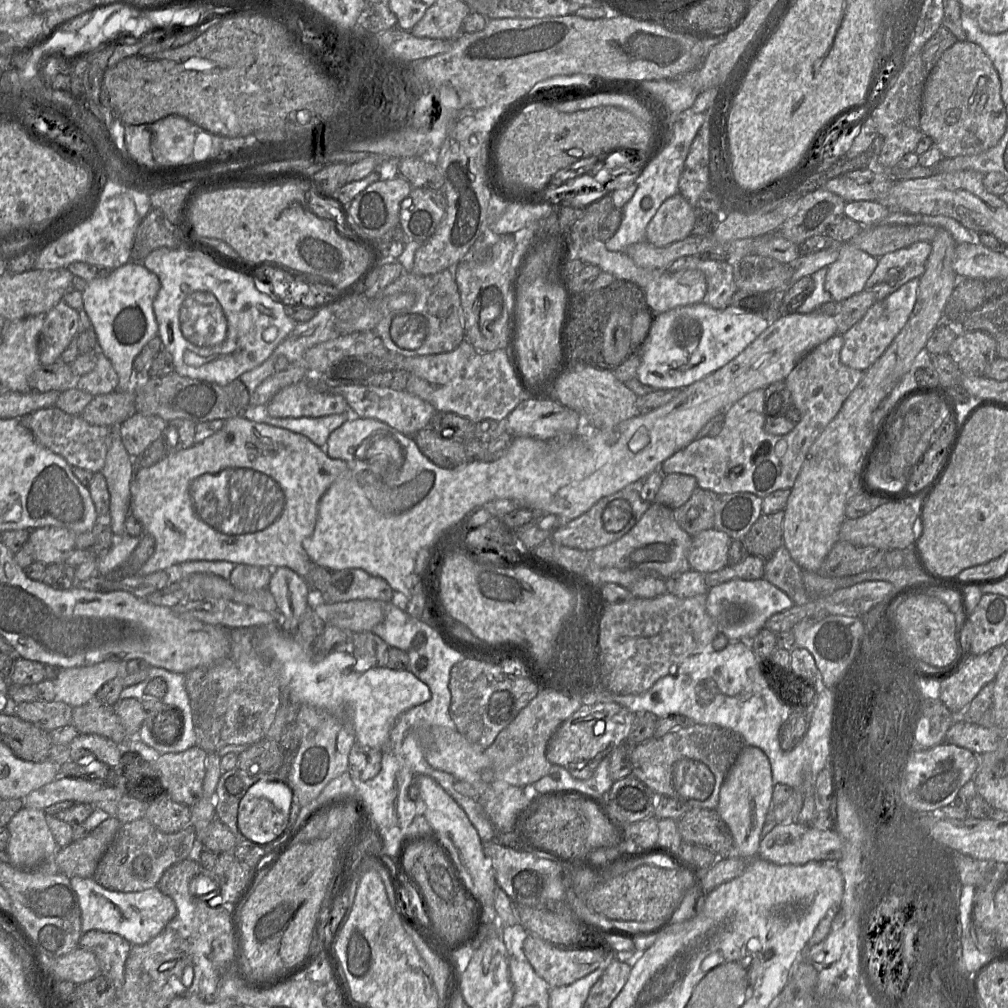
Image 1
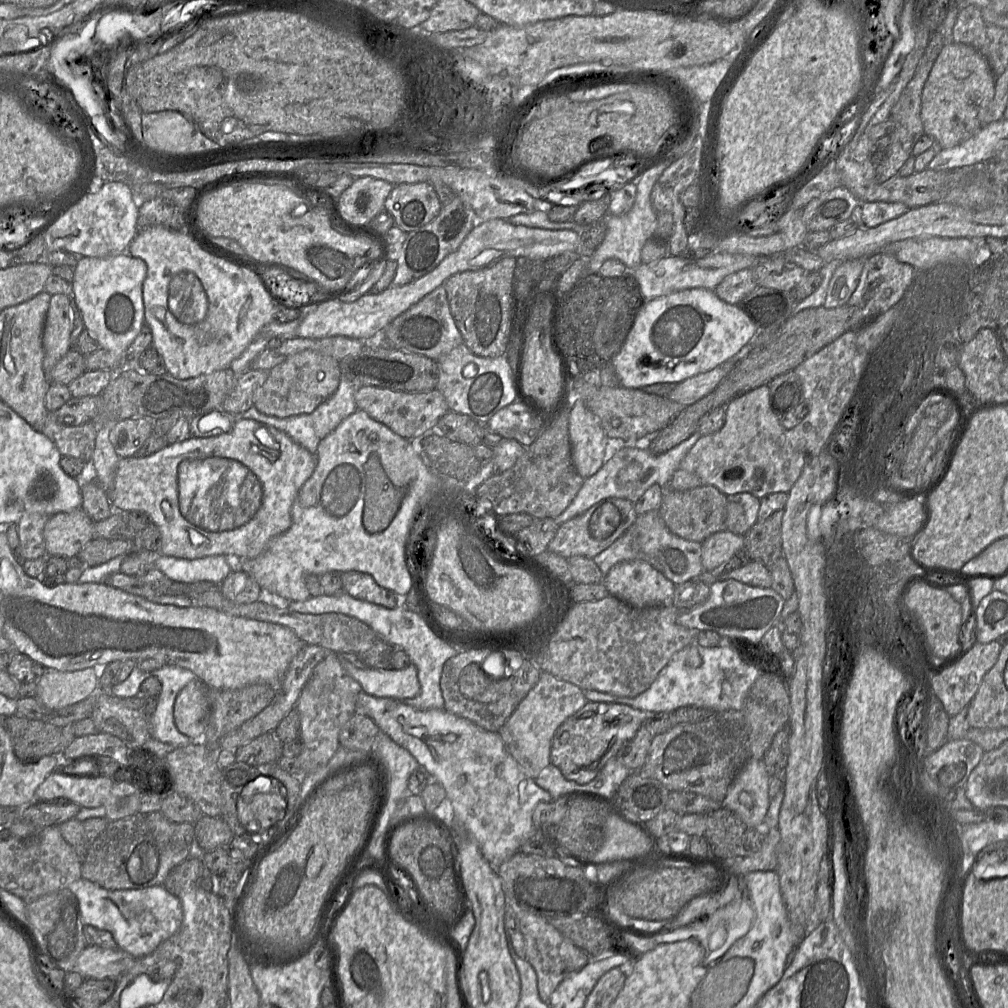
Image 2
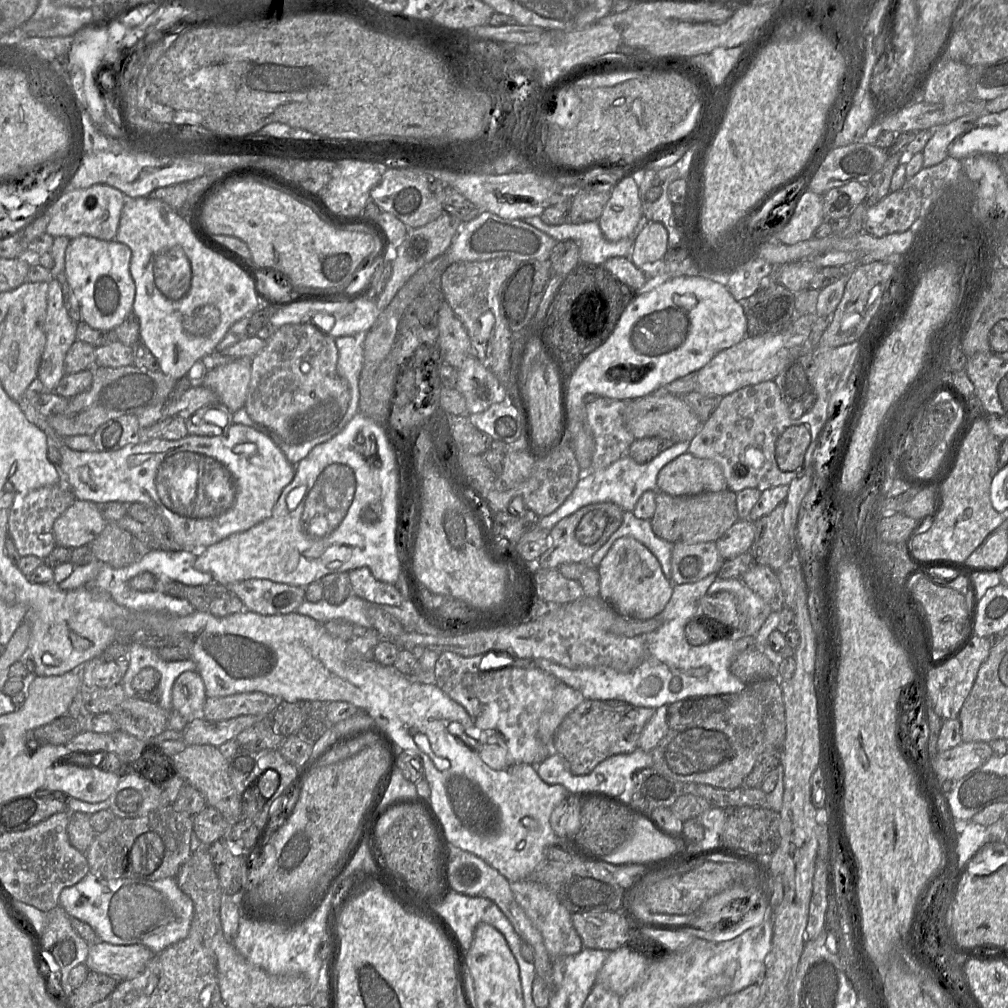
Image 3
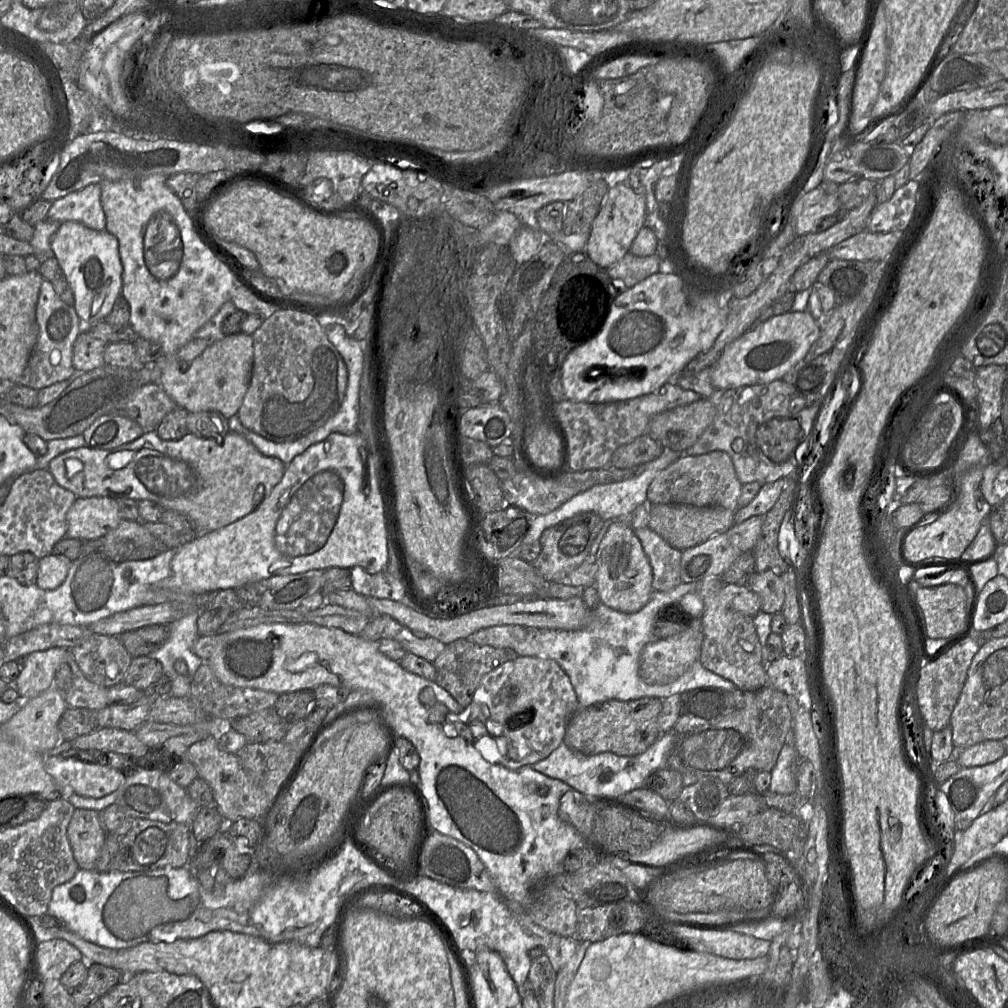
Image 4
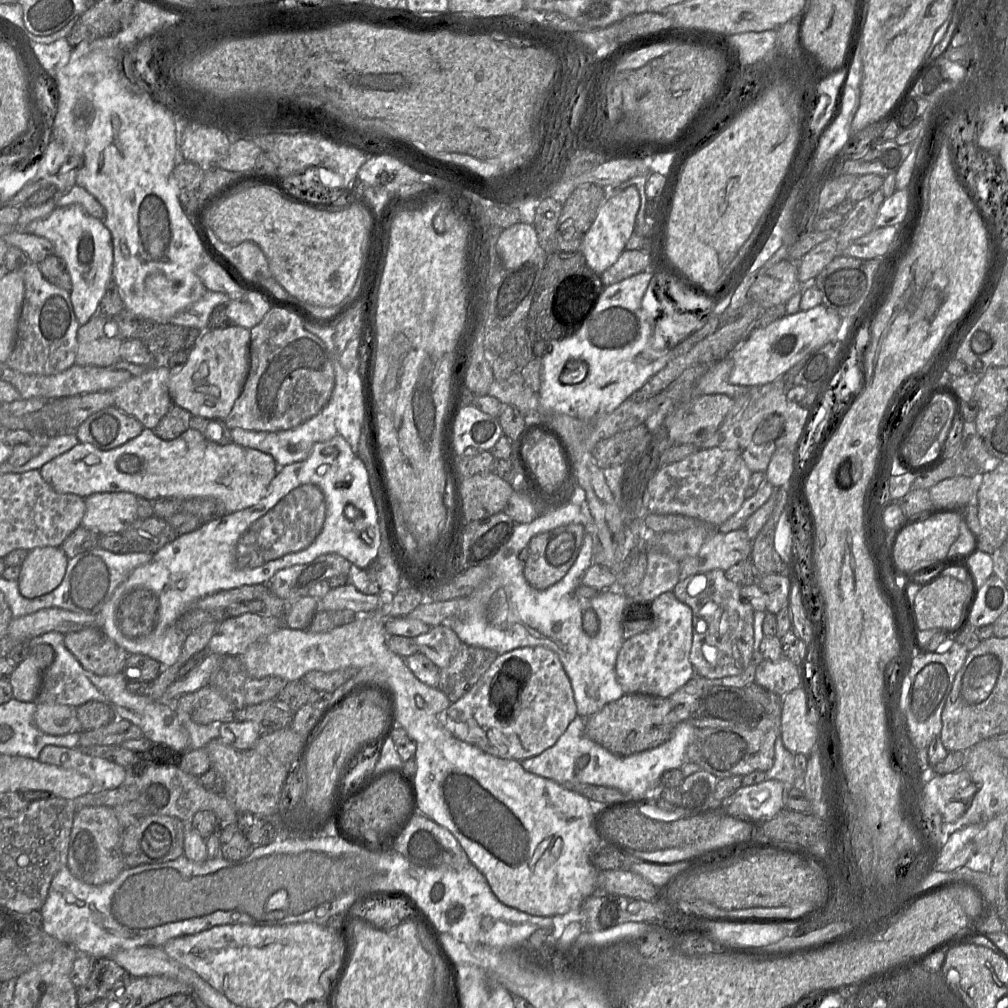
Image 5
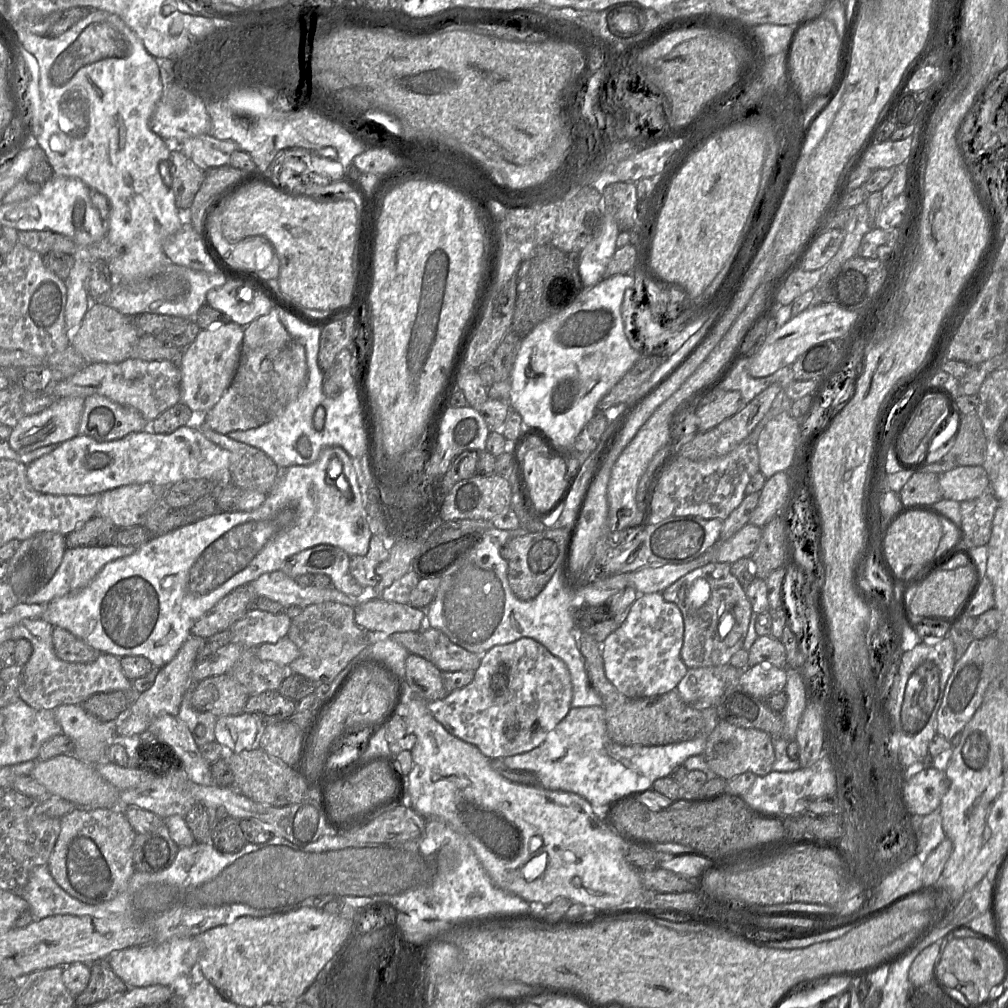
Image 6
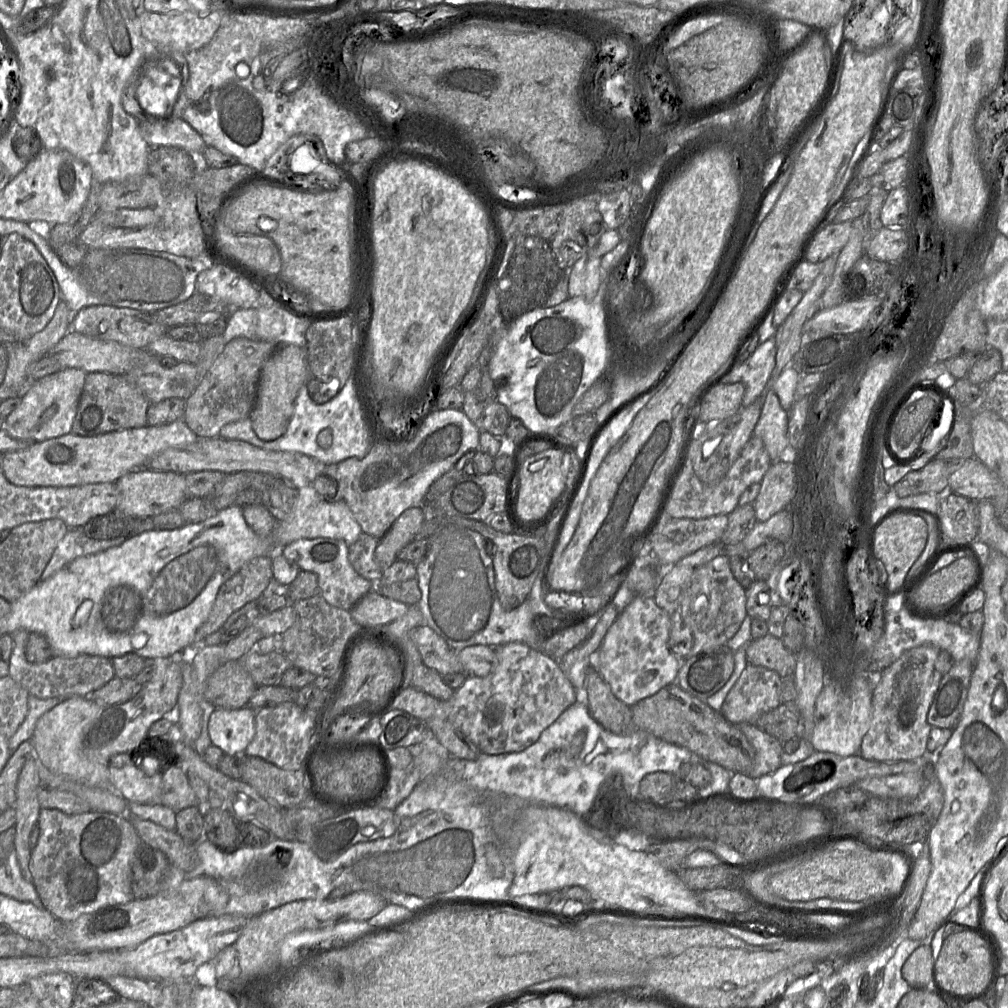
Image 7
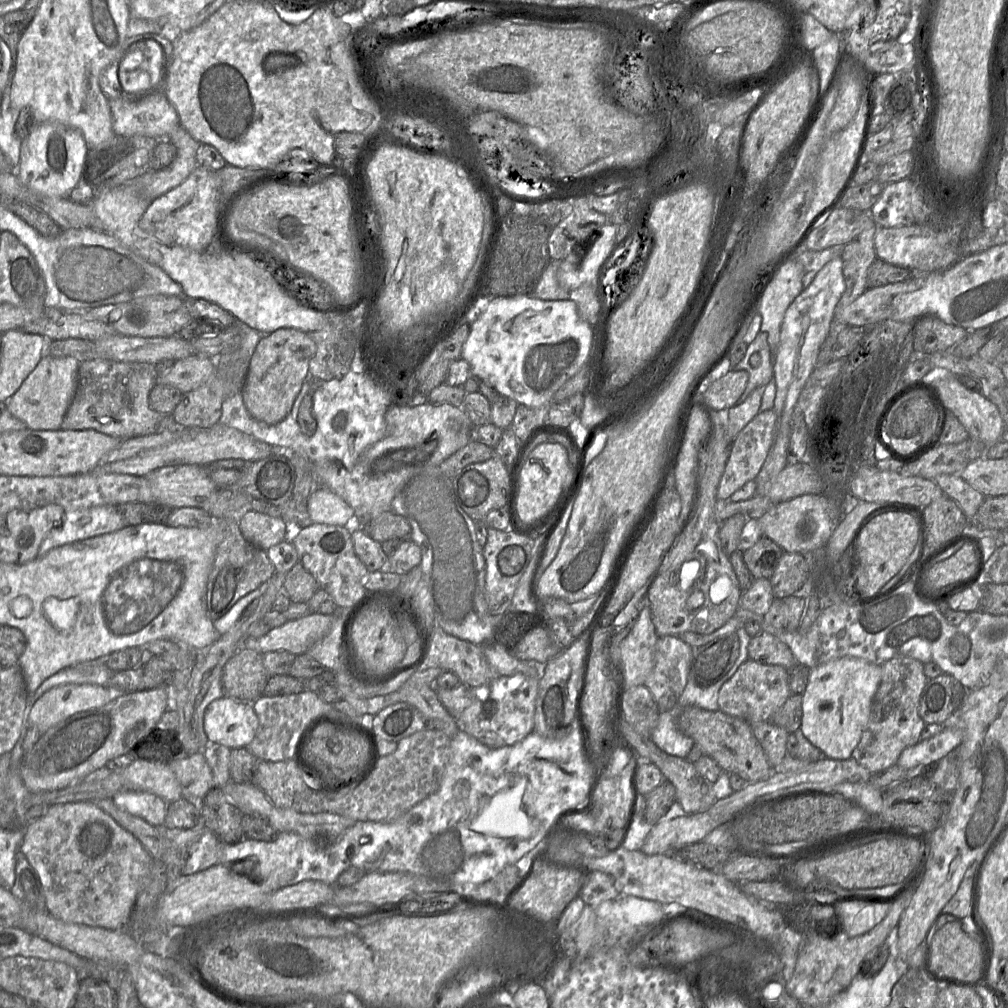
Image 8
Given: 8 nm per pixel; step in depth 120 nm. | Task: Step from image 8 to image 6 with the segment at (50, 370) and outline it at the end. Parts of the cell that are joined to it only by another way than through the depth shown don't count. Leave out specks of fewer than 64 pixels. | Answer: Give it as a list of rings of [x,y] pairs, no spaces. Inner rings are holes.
[[[66,397],[59,399],[37,414],[22,415],[12,427],[8,443],[17,453],[26,454],[43,446],[70,440],[79,435],[78,427],[83,408],[84,398]]]

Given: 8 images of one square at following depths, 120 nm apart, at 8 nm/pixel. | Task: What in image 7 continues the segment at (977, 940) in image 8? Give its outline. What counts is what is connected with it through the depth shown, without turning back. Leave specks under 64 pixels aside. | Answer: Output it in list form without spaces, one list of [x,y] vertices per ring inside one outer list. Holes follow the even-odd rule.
[[[968,930],[948,936],[934,963],[934,980],[948,992],[963,997],[980,995],[995,976],[996,965],[991,947],[979,935]]]

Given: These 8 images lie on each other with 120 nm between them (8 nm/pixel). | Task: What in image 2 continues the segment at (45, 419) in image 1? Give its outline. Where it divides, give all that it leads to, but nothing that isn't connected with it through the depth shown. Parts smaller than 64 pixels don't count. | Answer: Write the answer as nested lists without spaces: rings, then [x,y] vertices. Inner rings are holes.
[[[48,412],[41,433],[55,444],[62,456],[73,457],[87,465],[90,464],[98,433],[91,422],[80,426],[66,426],[59,423],[53,413]]]

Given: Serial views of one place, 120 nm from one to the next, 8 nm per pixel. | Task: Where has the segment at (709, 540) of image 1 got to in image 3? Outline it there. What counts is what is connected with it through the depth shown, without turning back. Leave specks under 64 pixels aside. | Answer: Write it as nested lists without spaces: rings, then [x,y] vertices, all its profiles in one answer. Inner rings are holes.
[[[738,519],[715,541],[721,557],[726,560],[750,551],[755,538],[755,522]]]

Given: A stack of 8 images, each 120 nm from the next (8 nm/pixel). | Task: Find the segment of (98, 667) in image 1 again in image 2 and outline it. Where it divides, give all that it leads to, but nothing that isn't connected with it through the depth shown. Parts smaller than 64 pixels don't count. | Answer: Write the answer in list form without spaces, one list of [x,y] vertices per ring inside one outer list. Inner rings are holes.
[[[98,668],[76,671],[47,671],[36,679],[36,698],[47,708],[59,710],[78,703],[97,692]]]

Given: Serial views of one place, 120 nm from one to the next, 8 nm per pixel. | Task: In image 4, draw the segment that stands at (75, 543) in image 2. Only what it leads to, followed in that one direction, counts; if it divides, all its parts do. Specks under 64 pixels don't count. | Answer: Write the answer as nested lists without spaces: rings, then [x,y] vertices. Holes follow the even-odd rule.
[[[76,498],[66,514],[69,538],[87,541],[104,537],[122,522],[116,498]]]

